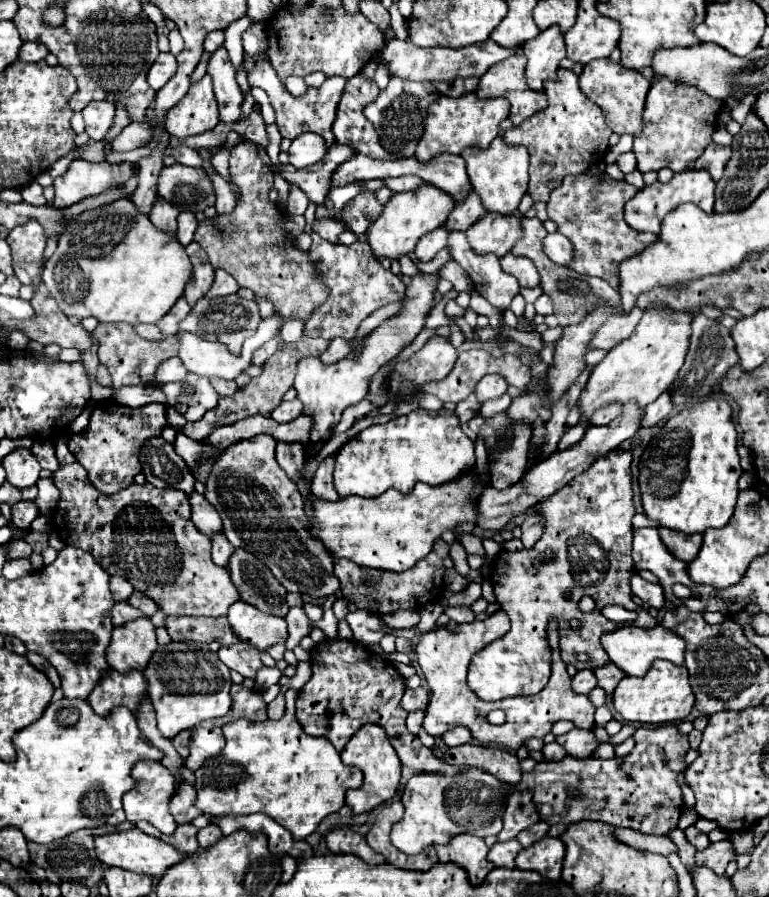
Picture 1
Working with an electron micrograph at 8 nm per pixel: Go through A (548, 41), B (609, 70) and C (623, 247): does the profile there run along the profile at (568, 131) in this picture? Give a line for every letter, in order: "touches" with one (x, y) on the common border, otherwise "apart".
A: touches (549, 79)
B: touches (595, 104)
C: touches (561, 182)

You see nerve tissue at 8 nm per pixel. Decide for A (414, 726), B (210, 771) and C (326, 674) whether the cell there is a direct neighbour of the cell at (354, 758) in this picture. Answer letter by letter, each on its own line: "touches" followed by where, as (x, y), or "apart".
A: apart
B: touches (351, 766)
C: touches (387, 736)

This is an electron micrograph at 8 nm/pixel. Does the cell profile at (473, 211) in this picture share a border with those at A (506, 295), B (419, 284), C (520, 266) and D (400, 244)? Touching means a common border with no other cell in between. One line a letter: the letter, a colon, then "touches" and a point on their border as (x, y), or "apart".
A: touches (457, 230)
B: apart
C: apart
D: touches (448, 214)

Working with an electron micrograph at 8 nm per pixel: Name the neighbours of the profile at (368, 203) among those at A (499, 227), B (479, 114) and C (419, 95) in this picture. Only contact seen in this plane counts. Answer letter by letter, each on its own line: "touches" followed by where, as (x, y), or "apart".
A: apart
B: apart
C: apart

